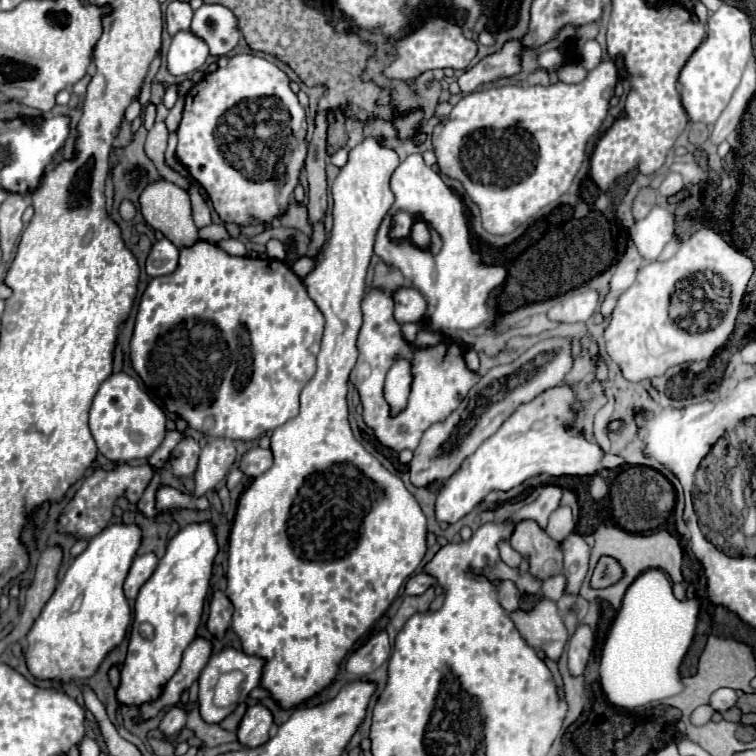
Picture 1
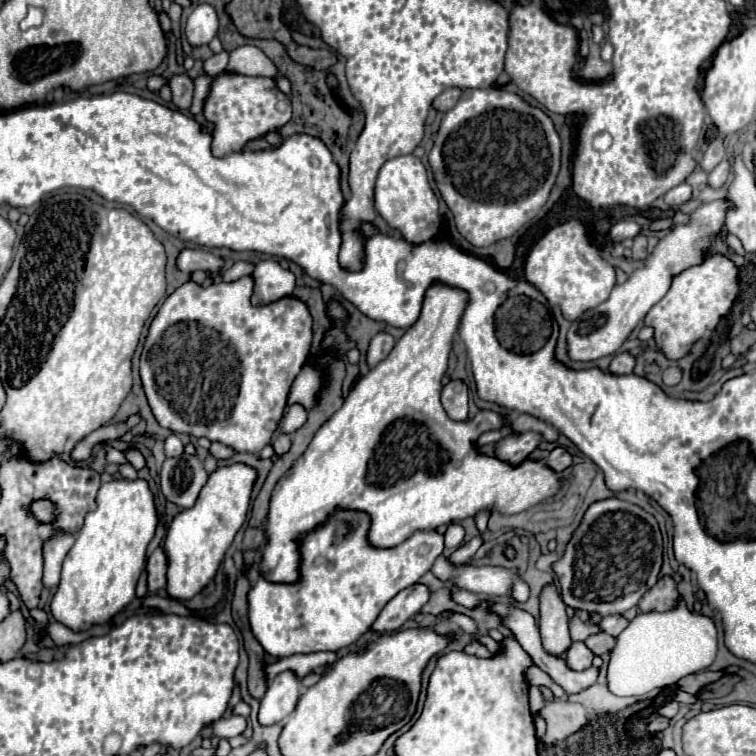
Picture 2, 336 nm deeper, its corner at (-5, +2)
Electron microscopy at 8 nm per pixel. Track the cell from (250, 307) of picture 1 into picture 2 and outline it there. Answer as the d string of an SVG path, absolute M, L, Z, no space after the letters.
M251 275L231 283L211 283L209 287L189 279L159 307L149 325L139 367L149 407L161 427L173 433L207 437L209 441L219 441L235 451L247 453L259 453L271 443L283 417L291 383L309 359L313 321L307 305L293 295L255 307L249 301L253 285Z

